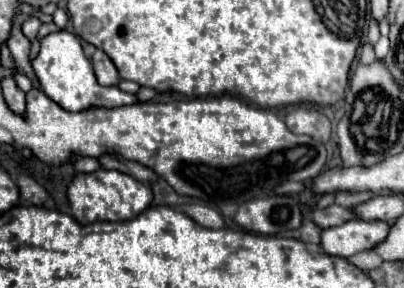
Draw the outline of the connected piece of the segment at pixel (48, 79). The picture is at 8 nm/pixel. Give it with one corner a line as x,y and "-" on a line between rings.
66,30
52,32
52,34
44,36
40,40
40,52
30,64
32,64
34,74
40,80
42,92
68,112
78,112
78,110
84,110
84,108
90,108
90,106
114,108
114,106
126,106
126,104
136,104
138,102
136,94
122,92
116,86
110,86
110,88
100,86
96,82
94,72
92,72
90,60
82,52
80,38
76,34
66,32

